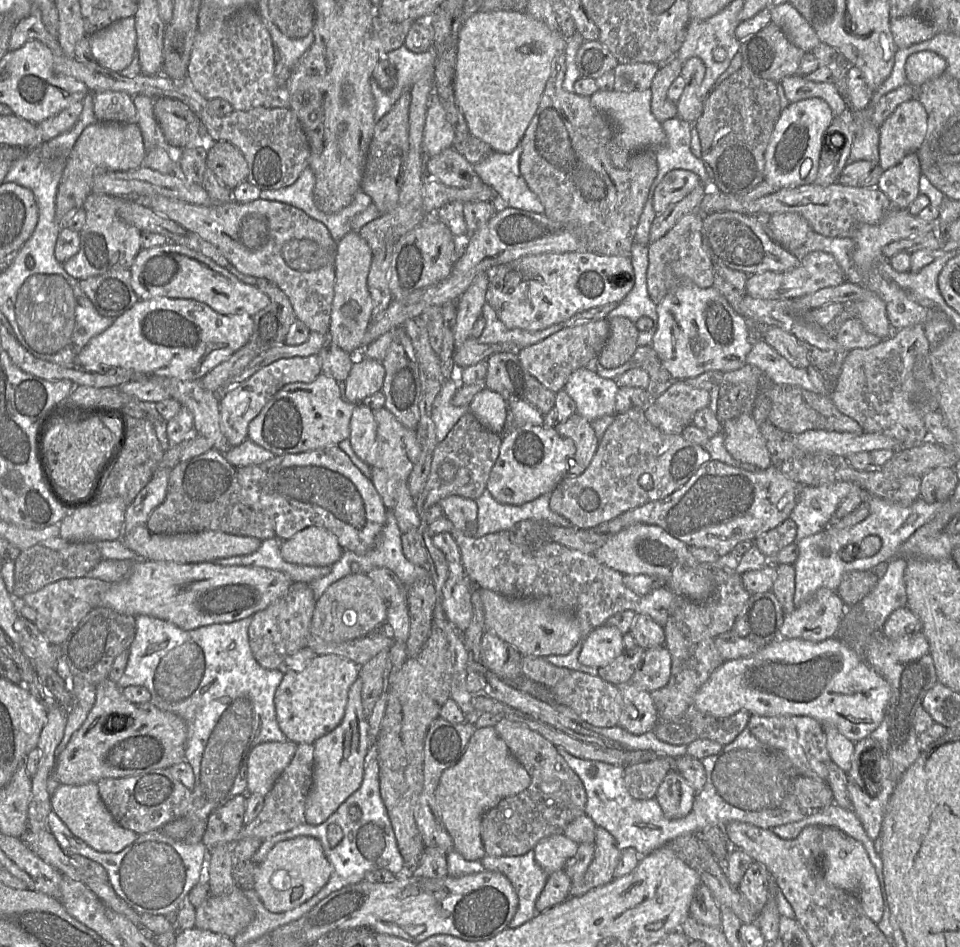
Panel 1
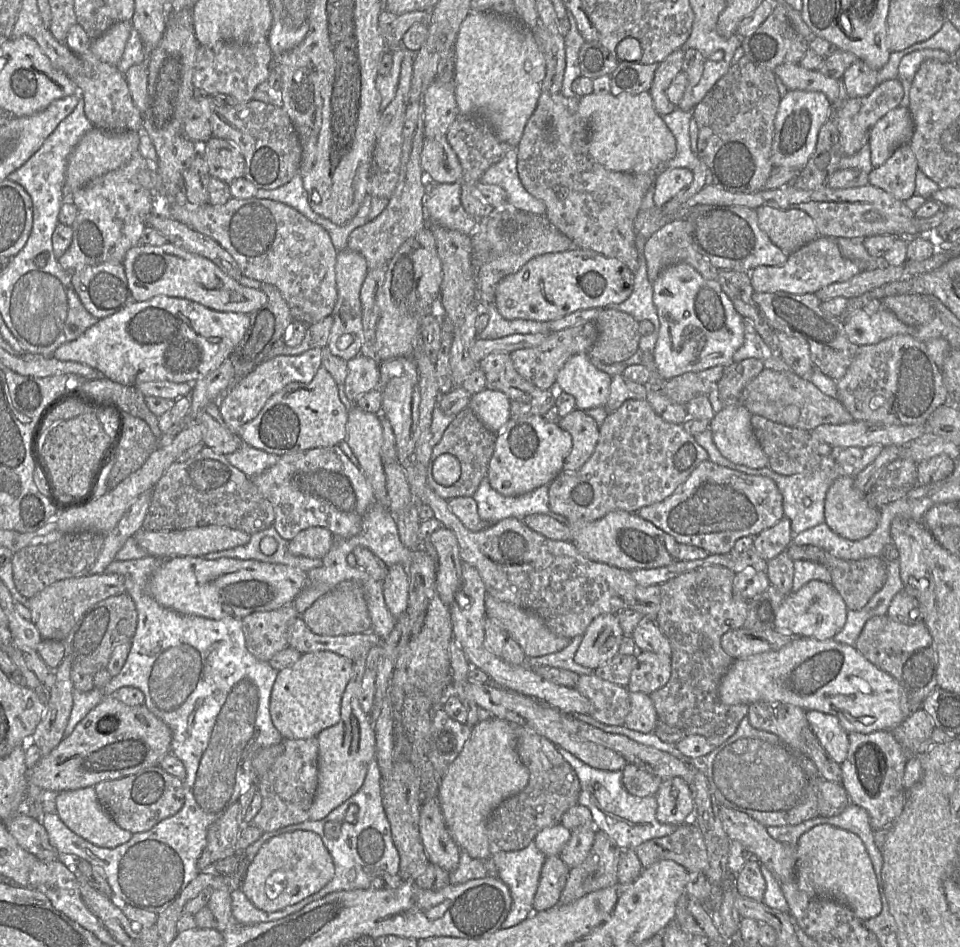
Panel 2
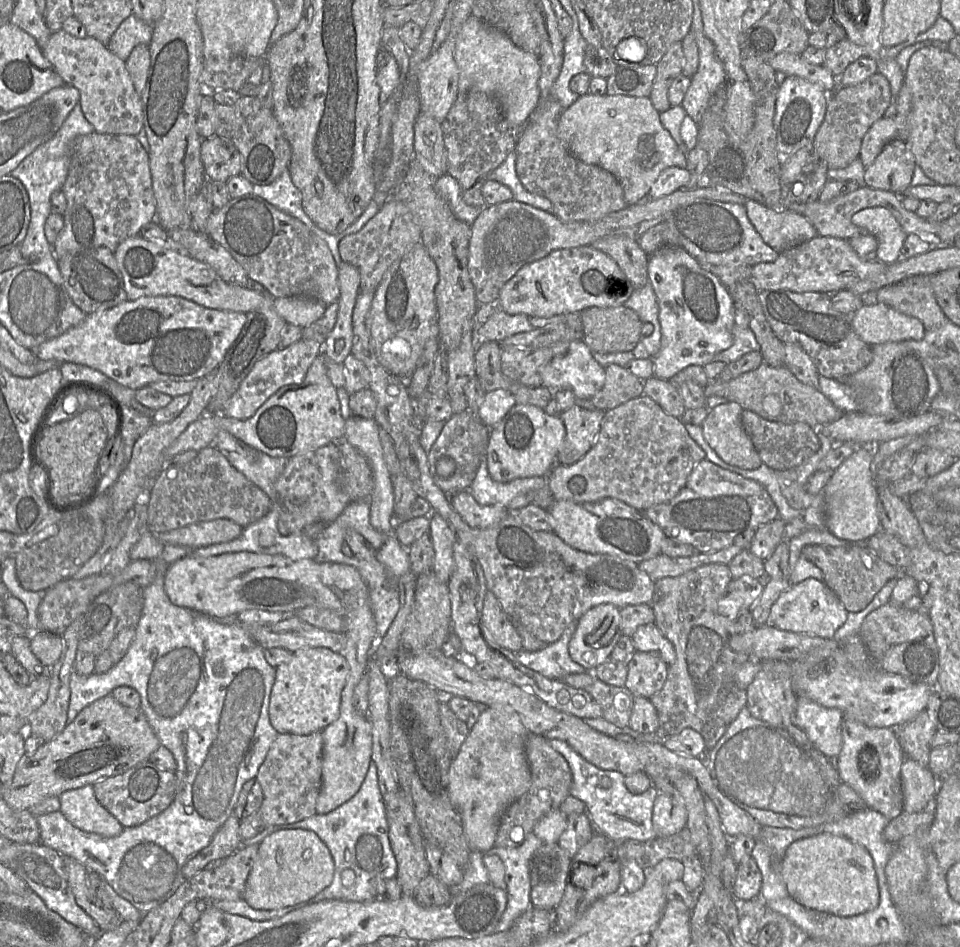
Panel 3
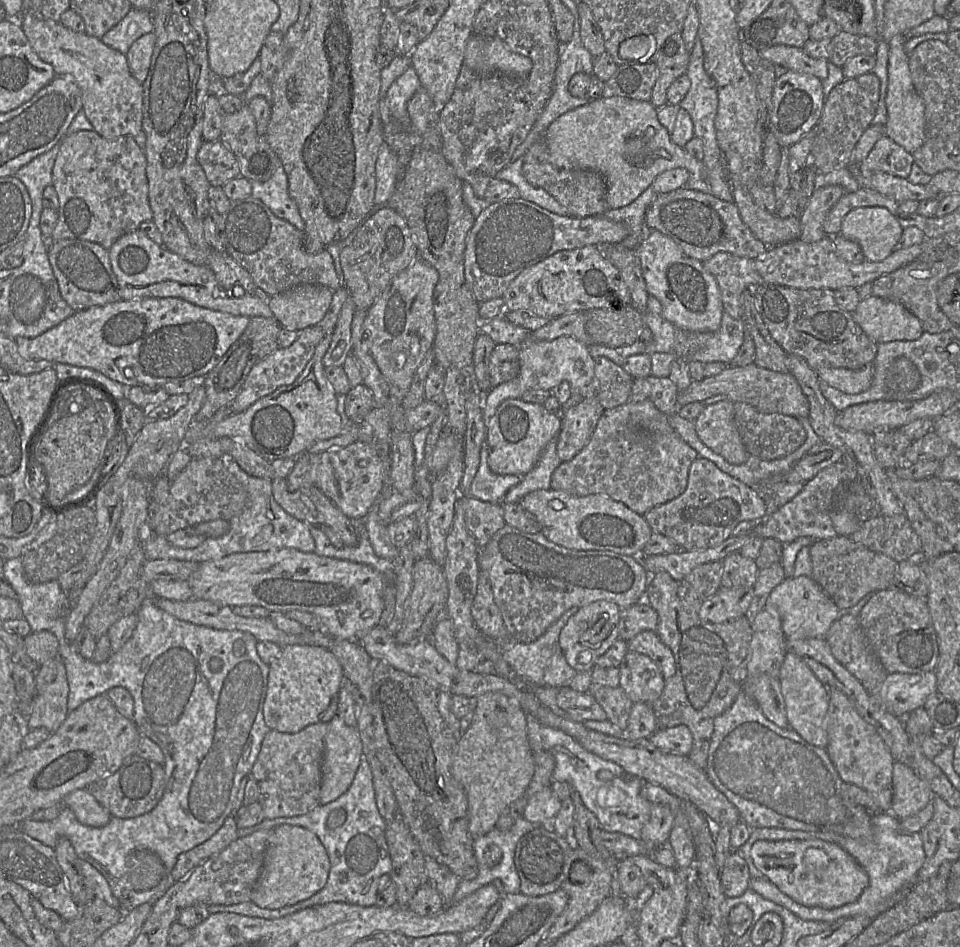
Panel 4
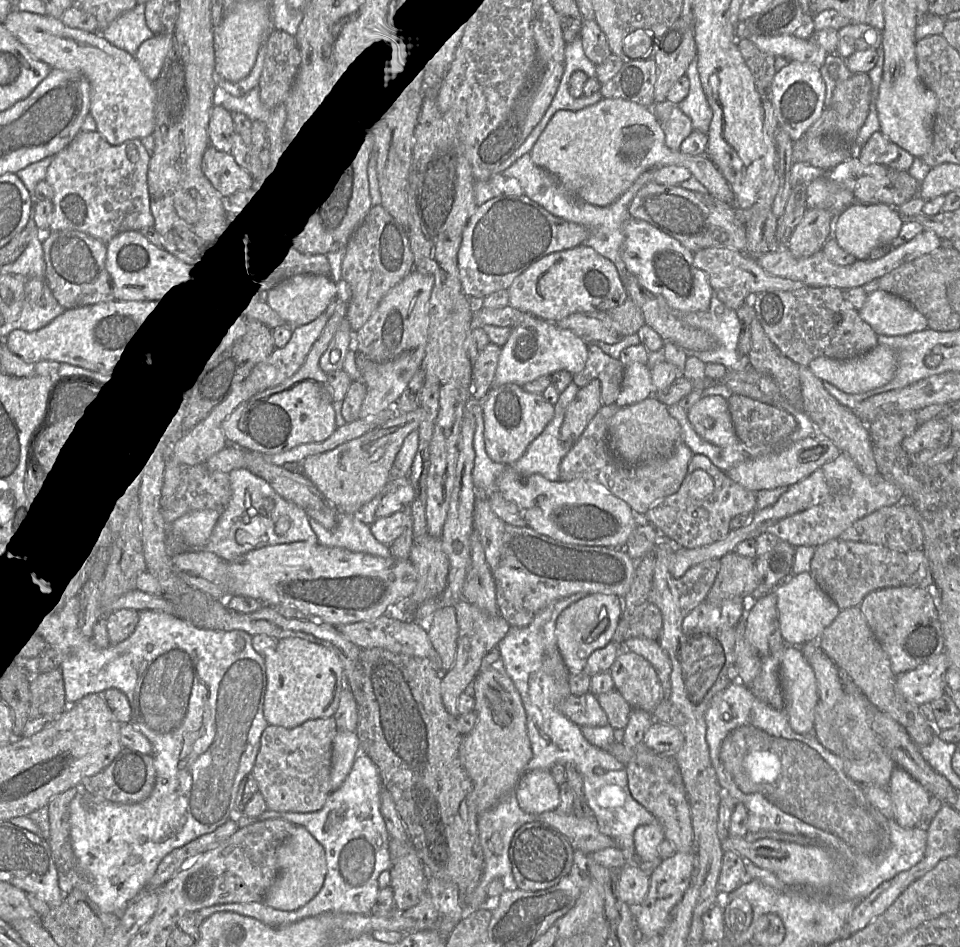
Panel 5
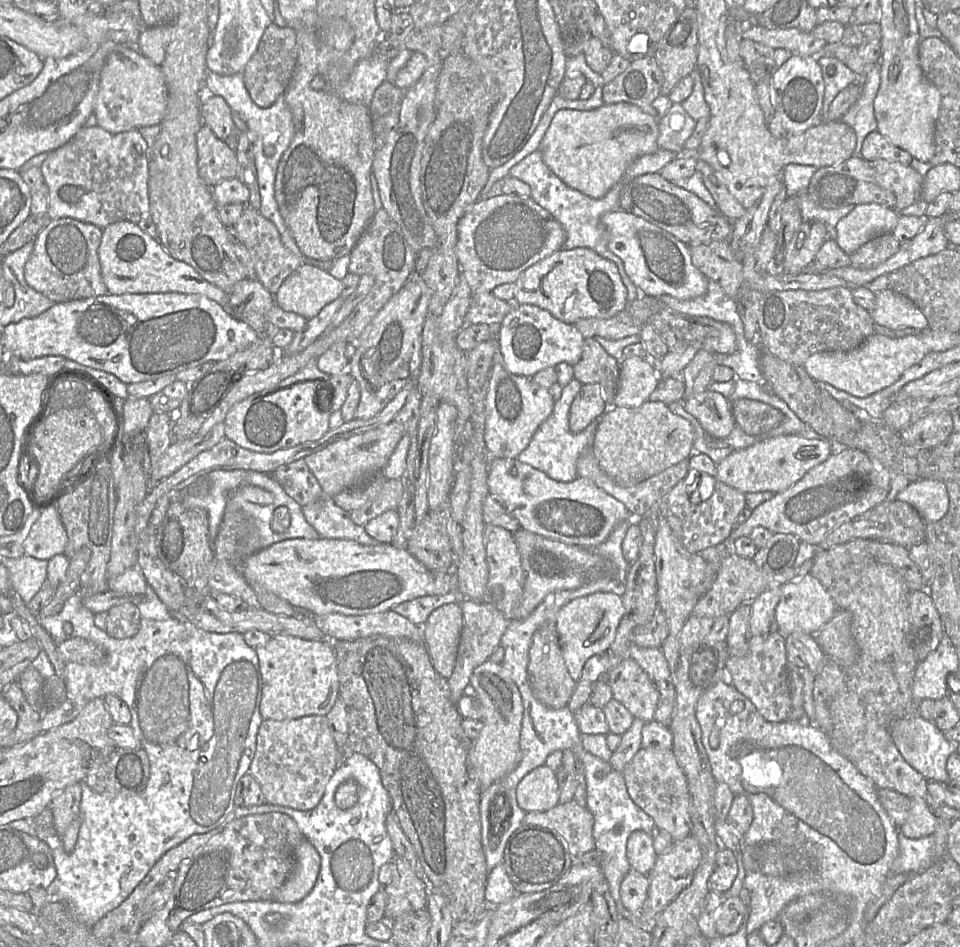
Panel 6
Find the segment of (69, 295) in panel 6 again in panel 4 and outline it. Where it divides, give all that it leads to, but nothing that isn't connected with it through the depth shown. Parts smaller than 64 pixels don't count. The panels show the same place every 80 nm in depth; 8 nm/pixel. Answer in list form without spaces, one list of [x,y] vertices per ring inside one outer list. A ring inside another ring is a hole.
[[[80,239],[48,241],[48,258],[61,297],[74,310],[82,311],[121,300],[109,251],[100,244]]]

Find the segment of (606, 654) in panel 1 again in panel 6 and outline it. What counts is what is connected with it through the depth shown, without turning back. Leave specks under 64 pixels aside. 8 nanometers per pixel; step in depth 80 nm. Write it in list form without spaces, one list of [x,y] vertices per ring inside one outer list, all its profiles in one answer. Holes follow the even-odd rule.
[[[595,592],[573,599],[560,608],[556,630],[565,664],[575,681],[580,679],[584,664],[591,656],[610,647],[623,614],[624,604],[619,592]]]

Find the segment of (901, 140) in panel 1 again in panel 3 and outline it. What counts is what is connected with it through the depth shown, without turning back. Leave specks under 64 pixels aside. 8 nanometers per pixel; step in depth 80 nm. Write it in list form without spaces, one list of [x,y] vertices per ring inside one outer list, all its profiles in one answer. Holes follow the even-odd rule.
[[[882,117],[865,134],[860,148],[859,159],[865,168],[873,164],[884,146],[897,138],[898,129],[895,117]]]

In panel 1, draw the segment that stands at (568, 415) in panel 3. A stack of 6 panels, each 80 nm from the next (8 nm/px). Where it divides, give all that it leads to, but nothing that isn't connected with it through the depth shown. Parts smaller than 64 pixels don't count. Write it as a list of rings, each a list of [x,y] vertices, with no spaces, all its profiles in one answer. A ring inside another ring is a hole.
[[[576,412],[567,421],[557,423],[555,430],[561,437],[570,438],[576,447],[568,474],[582,474],[591,463],[599,443],[591,422]]]

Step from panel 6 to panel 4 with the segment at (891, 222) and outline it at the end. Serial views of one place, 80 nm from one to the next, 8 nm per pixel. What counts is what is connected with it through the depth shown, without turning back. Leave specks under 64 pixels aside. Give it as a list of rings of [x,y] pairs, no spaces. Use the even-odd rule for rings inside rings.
[[[859,207],[843,219],[840,235],[859,244],[865,259],[880,262],[895,249],[904,228],[885,207]]]

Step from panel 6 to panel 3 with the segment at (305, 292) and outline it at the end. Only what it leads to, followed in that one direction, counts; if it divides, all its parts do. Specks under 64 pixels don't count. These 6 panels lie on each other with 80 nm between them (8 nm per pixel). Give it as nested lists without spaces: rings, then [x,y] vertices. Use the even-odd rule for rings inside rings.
[[[307,297],[274,298],[272,306],[287,324],[305,328],[321,318],[327,306]]]

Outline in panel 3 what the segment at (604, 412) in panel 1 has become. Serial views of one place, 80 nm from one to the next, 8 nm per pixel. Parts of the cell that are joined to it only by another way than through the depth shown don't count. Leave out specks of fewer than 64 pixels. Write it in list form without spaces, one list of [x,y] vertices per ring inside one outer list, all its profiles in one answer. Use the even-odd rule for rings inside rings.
[[[572,340],[564,356],[543,368],[541,378],[543,387],[569,388],[576,399],[589,400],[603,387],[605,369],[595,361],[583,340]]]

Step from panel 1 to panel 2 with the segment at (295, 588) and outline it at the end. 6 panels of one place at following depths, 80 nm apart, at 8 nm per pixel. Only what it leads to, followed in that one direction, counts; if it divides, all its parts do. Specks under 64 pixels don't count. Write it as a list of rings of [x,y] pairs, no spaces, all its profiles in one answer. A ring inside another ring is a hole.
[[[293,603],[271,611],[253,612],[241,619],[246,646],[257,659],[265,662],[288,648],[289,622],[300,616]]]

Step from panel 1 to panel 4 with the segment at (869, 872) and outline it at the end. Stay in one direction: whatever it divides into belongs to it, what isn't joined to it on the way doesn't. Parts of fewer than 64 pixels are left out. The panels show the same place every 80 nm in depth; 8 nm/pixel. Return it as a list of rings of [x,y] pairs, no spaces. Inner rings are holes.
[[[759,840],[750,849],[753,864],[782,892],[804,906],[836,908],[856,901],[869,884],[866,871],[839,845],[824,840]]]

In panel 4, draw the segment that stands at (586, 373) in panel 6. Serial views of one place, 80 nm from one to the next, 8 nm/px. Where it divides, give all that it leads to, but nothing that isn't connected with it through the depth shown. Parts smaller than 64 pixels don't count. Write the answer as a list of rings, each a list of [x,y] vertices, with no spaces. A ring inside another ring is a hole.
[[[606,357],[593,359],[594,379],[589,385],[574,391],[579,391],[583,398],[597,398],[604,409],[611,409],[630,401],[634,378],[622,366]]]

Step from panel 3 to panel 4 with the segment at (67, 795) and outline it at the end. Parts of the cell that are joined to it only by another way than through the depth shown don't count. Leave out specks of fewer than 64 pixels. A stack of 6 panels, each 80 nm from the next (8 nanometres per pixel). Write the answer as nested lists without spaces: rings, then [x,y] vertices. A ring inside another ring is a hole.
[[[87,789],[69,793],[62,803],[74,812],[80,823],[87,826],[103,827],[112,817],[110,812]]]

